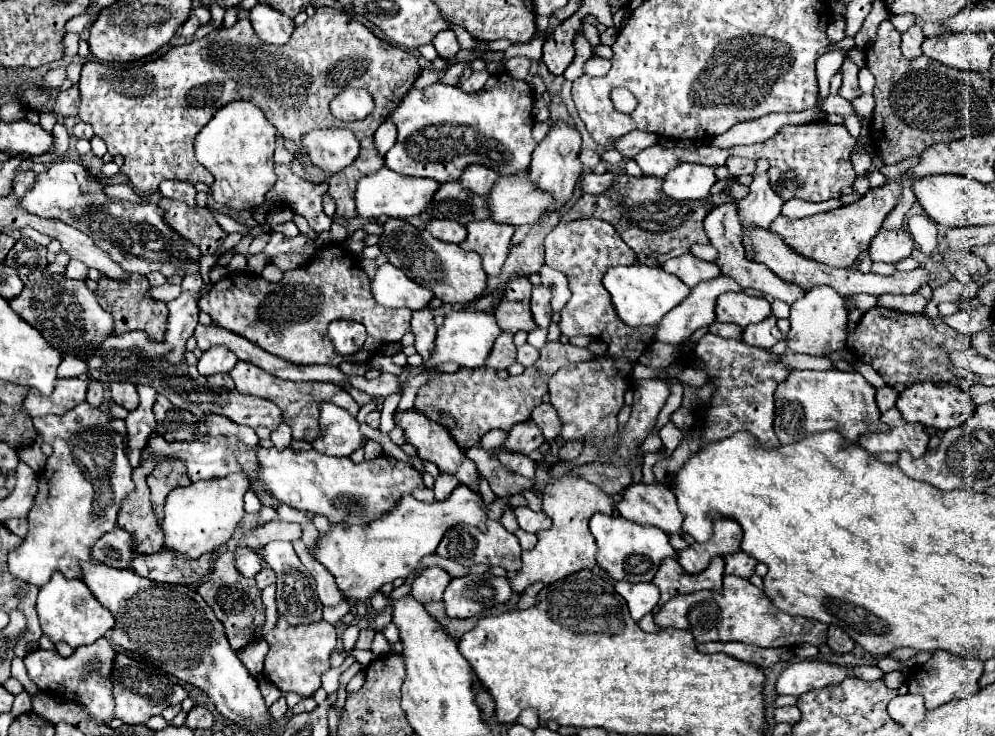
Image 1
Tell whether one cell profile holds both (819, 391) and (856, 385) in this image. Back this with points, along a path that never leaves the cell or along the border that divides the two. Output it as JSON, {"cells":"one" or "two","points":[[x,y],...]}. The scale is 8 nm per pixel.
{"cells":"one","points":[[838,395]]}

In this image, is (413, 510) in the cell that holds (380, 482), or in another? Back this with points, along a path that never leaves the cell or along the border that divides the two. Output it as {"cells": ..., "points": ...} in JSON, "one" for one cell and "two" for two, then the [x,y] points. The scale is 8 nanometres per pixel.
{"cells":"two","points":[[330,524],[370,523],[388,513],[400,501],[400,498],[406,494],[411,494],[415,499],[427,503],[434,500]]}

